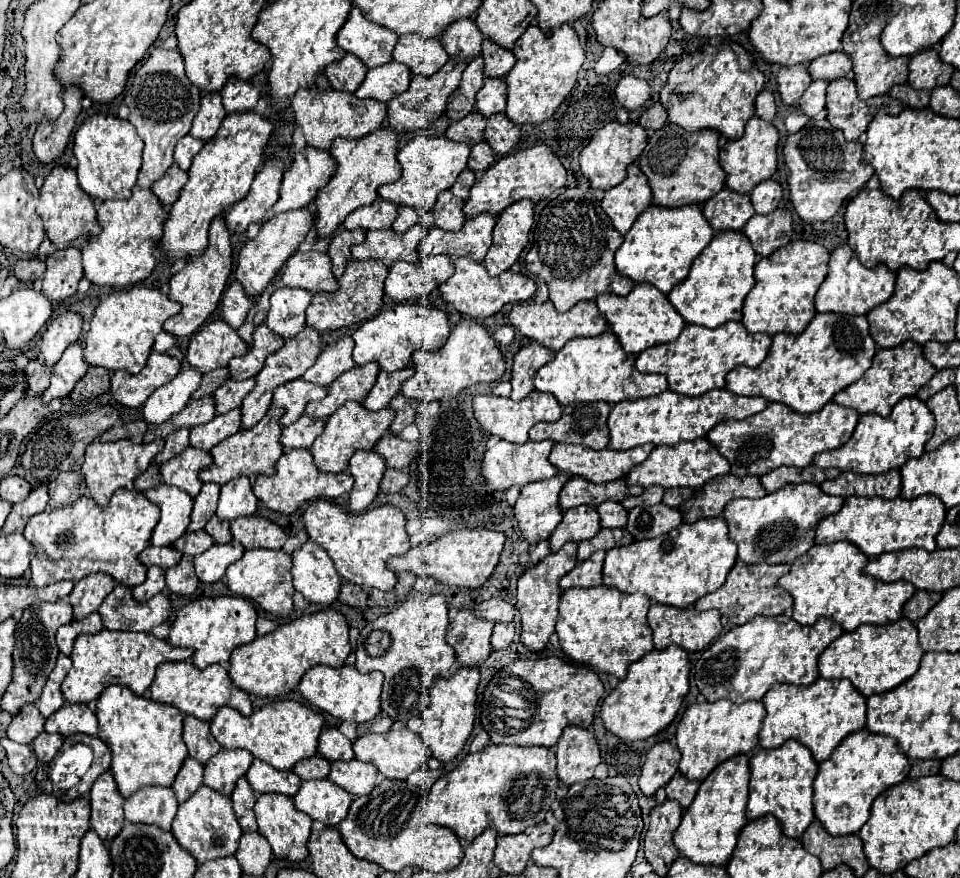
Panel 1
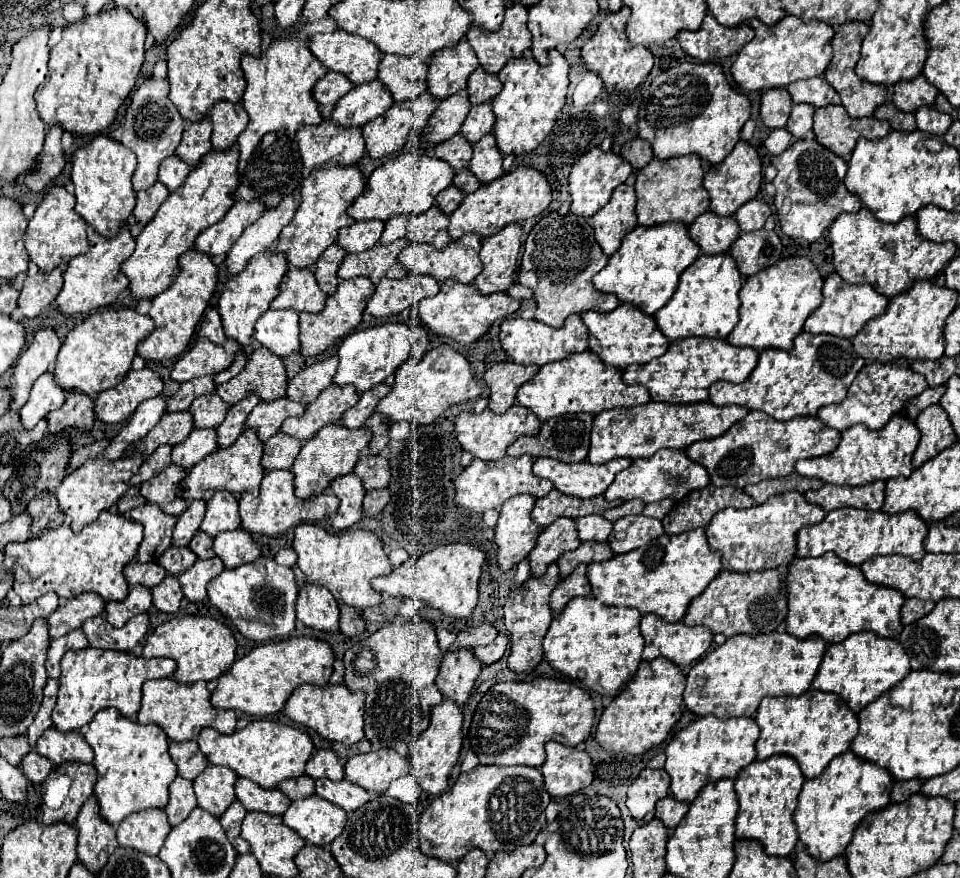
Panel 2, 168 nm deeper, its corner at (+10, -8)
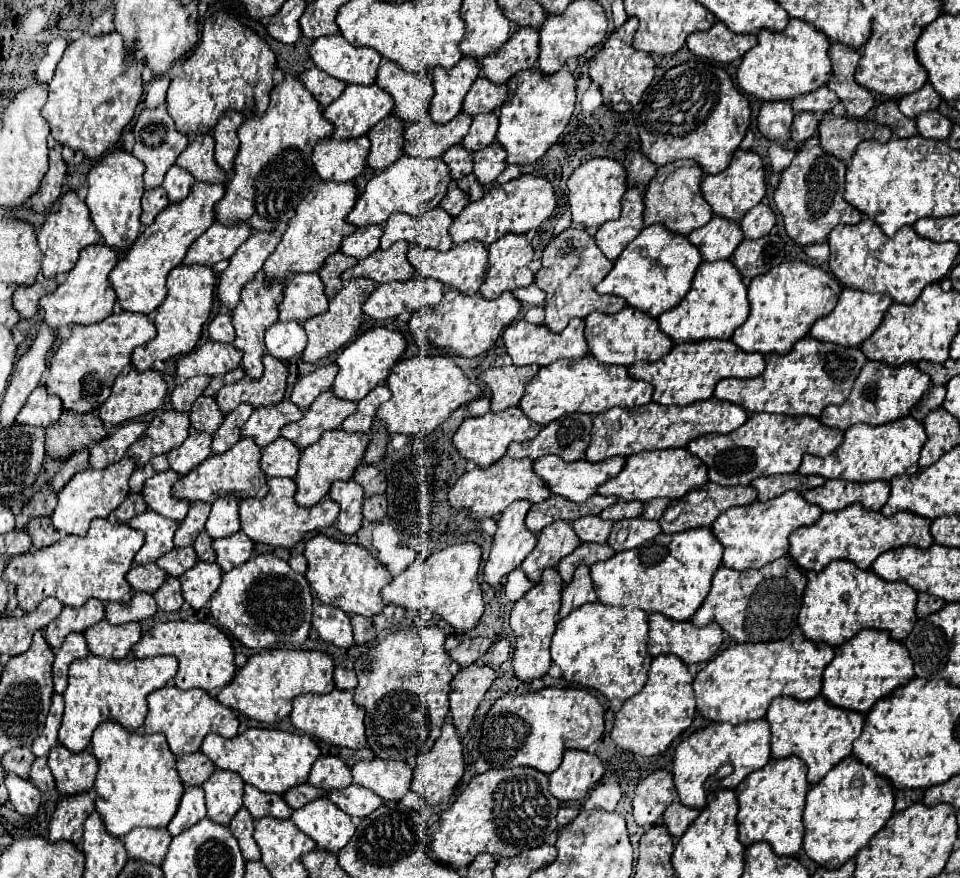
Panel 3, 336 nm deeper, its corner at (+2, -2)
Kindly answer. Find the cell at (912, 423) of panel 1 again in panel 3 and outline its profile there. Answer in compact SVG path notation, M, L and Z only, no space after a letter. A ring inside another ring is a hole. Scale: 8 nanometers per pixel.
M912 416L888 422L884 426L856 424L844 432L844 442L836 452L826 458L816 458L812 454L804 456L798 472L804 476L816 474L828 480L848 480L848 482L872 482L872 480L892 480L894 476L914 474L918 470L918 456L926 442L924 426Z

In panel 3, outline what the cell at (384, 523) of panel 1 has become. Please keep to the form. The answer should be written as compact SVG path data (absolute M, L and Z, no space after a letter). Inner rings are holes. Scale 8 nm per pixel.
M318 534L306 542L304 556L308 558L306 580L310 582L312 590L316 592L316 598L322 604L336 606L344 610L348 616L360 614L364 618L380 614L386 606L380 598L380 588L386 586L392 580L392 576L382 564L378 564L378 560L366 548L358 544L336 542L324 534Z

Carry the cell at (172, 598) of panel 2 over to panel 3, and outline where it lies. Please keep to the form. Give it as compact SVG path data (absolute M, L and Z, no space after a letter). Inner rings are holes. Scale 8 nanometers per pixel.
M168 576L166 582L152 594L158 608L164 612L176 612L184 604L182 590L180 590L180 580L174 576Z

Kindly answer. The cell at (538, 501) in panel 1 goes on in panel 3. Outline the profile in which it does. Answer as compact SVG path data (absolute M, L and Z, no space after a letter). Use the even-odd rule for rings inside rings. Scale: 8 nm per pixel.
M518 500L500 514L490 558L484 564L484 582L488 582L490 586L500 584L502 578L516 570L524 562L524 558L534 550L536 534L524 528L524 516L528 510L530 504Z

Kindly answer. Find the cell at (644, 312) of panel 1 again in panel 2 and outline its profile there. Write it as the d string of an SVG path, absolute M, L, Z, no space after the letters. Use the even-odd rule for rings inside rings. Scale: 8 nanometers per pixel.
M622 302L616 310L612 312L594 312L586 310L582 314L582 322L588 326L588 334L596 344L590 344L590 350L596 352L602 362L616 366L624 370L630 364L646 364L652 358L662 356L668 350L670 340L660 332L658 324L654 322L652 316L642 312L638 306Z

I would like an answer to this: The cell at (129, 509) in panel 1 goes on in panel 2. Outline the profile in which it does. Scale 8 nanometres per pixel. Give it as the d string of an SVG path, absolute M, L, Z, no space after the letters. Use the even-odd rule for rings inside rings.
M102 510L98 520L84 526L82 532L74 534L70 524L62 524L58 528L48 528L40 536L34 536L26 542L10 542L4 548L4 566L14 570L14 592L22 598L22 604L30 604L46 592L56 592L62 598L72 598L80 592L96 592L106 602L108 600L124 600L128 594L128 582L122 574L122 568L136 556L138 546L142 542L142 524L134 522L118 512Z

